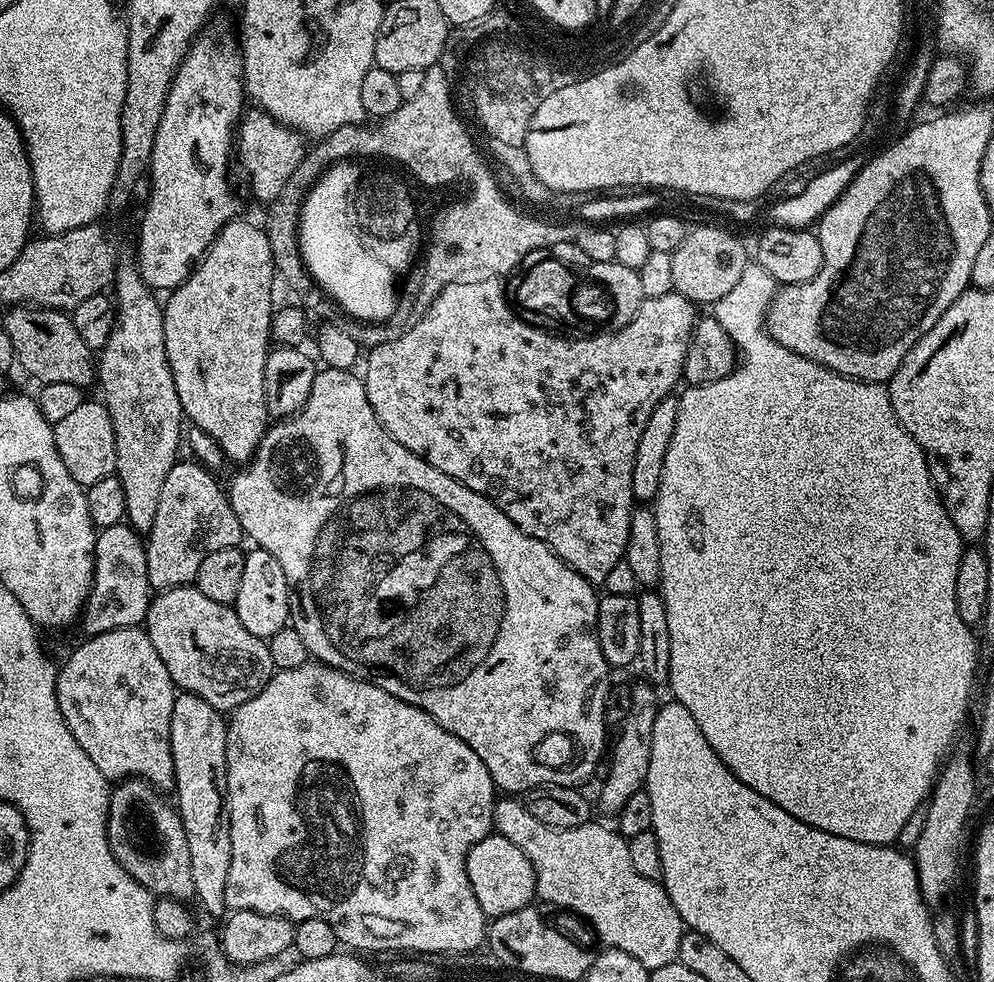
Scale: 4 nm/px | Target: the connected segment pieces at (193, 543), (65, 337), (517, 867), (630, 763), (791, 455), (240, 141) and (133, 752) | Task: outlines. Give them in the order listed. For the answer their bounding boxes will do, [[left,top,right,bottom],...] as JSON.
[[146,459,242,590],[2,306,98,389],[466,834,536,918],[600,682,658,818],[654,262,976,846],[234,110,306,202],[56,627,178,794]]

